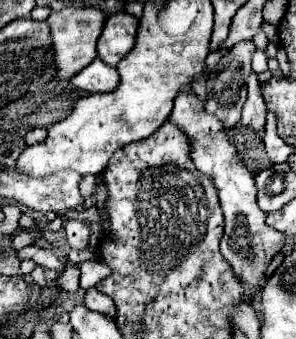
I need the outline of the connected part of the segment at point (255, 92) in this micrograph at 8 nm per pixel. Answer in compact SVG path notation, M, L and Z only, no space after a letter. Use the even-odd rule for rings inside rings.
M251 72L247 78L247 102L243 108L243 118L241 124L247 126L257 134L257 138L263 138L263 128L265 128L265 100L261 92L261 82L257 78L257 72Z

